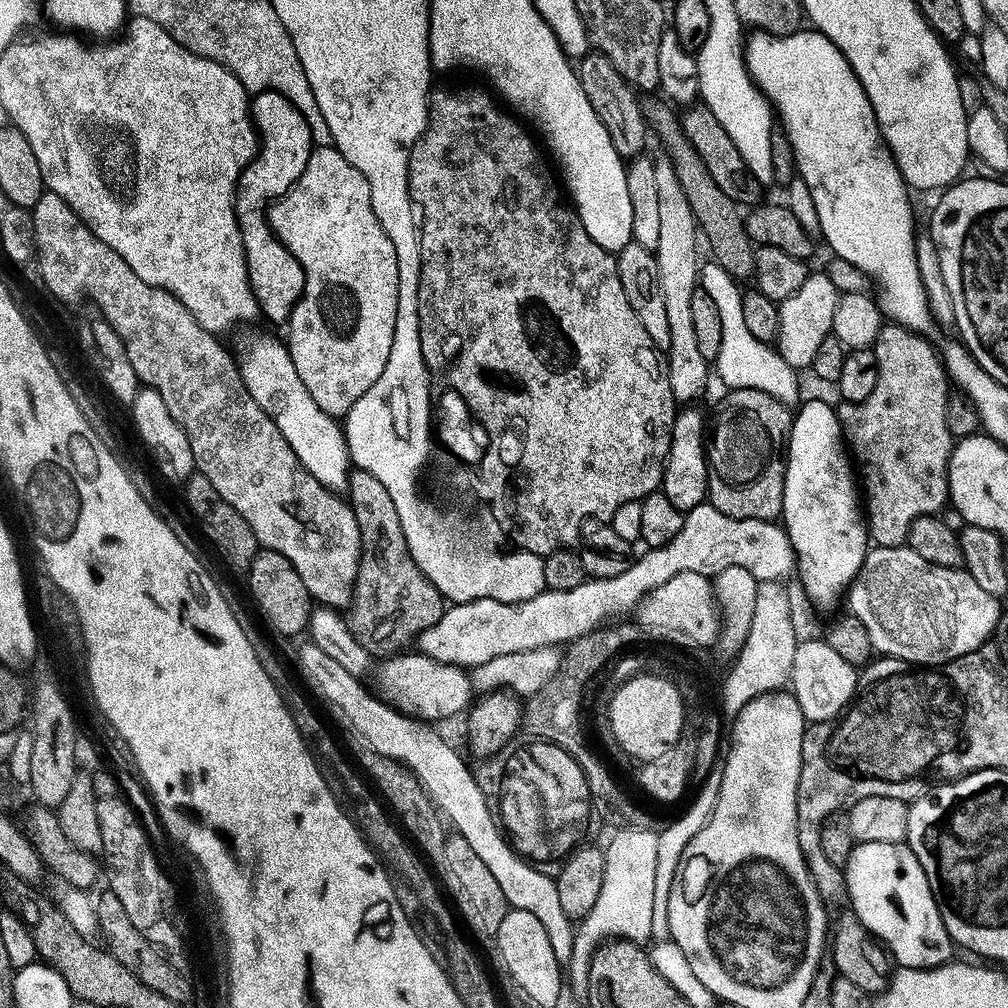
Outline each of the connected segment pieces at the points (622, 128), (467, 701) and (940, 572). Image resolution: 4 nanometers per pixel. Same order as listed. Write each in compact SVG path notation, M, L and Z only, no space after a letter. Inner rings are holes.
M590 50L586 55L579 57L578 71L582 90L586 90L586 98L590 98L590 106L594 106L594 114L602 118L610 138L614 142L614 150L622 158L636 158L645 151L650 140L650 124L644 121L644 108L640 105L641 97L637 89L629 84L628 79L616 69L610 58L598 51Z
M416 650L407 652L387 657L376 672L376 680L385 692L383 695L396 708L408 714L417 712L421 721L444 720L447 716L458 715L460 711L463 713L473 703L472 680L465 669L454 664L443 664Z
M907 546L869 547L868 557L846 593L846 604L847 600L847 611L862 622L866 634L870 634L873 649L885 656L906 660L913 666L945 664L962 658L962 654L978 650L991 641L992 631L1002 611L1001 601L986 594L986 590L982 590L982 586L978 586L963 567L934 566Z

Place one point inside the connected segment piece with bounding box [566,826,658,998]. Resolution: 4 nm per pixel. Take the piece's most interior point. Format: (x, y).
(625, 910)

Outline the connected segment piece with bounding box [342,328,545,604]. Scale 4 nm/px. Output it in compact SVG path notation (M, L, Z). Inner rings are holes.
M397 328L394 330L394 342L390 346L390 358L386 358L386 370L382 370L378 382L374 382L374 386L370 386L370 390L366 390L366 394L362 398L358 398L358 402L354 402L354 406L348 411L348 415L343 417L342 427L344 437L348 443L351 463L356 468L374 474L374 478L378 478L378 482L382 482L382 486L386 486L390 499L394 501L394 510L398 510L398 518L402 521L402 534L406 534L406 546L410 546L410 554L414 558L418 570L422 570L422 574L426 574L426 578L430 578L430 582L434 582L436 589L444 595L445 601L452 604L465 604L471 600L497 600L507 604L517 604L523 600L534 598L538 593L545 591L543 555L538 554L538 556L535 556L536 552L532 550L529 552L515 550L496 552L497 545L485 539L483 534L478 532L477 528L467 521L463 512L456 510L437 511L433 509L431 504L425 504L424 500L421 499L421 495L415 496L415 491L412 488L412 478L416 476L417 468L420 467L420 459L423 459L426 449L426 434L424 433L424 368L420 368L420 348L416 348L417 339L414 338L412 332L400 332Z

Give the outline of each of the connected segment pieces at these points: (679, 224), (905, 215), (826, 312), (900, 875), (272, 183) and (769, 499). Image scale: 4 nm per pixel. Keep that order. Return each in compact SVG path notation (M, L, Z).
M667 158L657 159L654 174L660 203L660 237L654 251L658 262L658 282L662 286L666 319L670 325L670 346L666 350L666 367L670 378L670 390L677 405L688 406L696 402L696 399L707 390L708 372L710 376L710 361L702 358L698 350L690 307L694 290L698 287L698 264L696 268L698 225L690 210L690 202L686 202L686 194L682 194L682 185L678 182L678 174L674 170L672 161Z
M756 30L747 37L744 45L744 63L748 66L748 72L752 75L753 82L756 87L764 93L768 103L772 105L775 115L784 123L784 132L788 135L788 144L792 147L792 156L796 159L795 170L798 176L805 180L806 186L809 187L813 202L816 203L818 222L820 223L820 236L830 247L833 248L835 255L839 259L850 262L863 272L867 277L880 280L882 286L878 296L878 303L881 313L889 321L901 324L904 328L910 329L911 332L919 332L921 334L931 333L932 324L934 325L934 317L932 308L928 305L928 295L922 286L922 278L918 270L918 258L916 257L916 237L918 229L916 229L916 220L912 217L912 204L908 201L910 189L905 184L904 179L900 176L900 171L896 165L896 160L888 150L888 145L884 142L884 136L880 132L880 127L876 121L874 110L870 106L870 98L866 94L866 90L862 86L862 82L854 74L854 70L850 66L850 62L842 54L842 50L838 50L838 46L834 46L834 42L830 42L830 38L826 38L818 30L801 30L792 32L788 36L771 36L769 32Z
M813 271L802 287L790 294L790 298L779 301L780 325L774 341L774 347L787 364L797 370L811 369L814 354L818 354L818 346L832 335L834 310L838 306L841 293L837 292L834 282L830 282L827 271Z
M866 842L856 844L843 869L843 874L844 881L848 884L851 911L855 912L862 926L866 926L866 930L888 949L891 959L900 968L937 968L953 959L954 945L942 922L942 914L930 890L930 882L918 858L908 849L907 843Z
M257 92L251 97L252 122L258 133L258 151L253 160L243 165L236 182L236 221L242 234L246 266L260 316L272 324L287 325L294 306L304 292L304 271L268 225L270 205L289 192L296 179L306 170L312 149L312 131L302 114L285 96L277 92Z
M734 388L727 393L728 397L720 404L720 413L716 416L716 429L711 429L710 443L706 448L708 457L708 495L707 503L714 505L718 510L722 510L722 514L726 514L730 518L738 518L739 520L770 520L775 521L784 510L784 479L786 478L786 466L788 465L788 437L791 434L791 426L793 413L790 411L789 405L783 404L778 398L774 398L770 394L766 394L762 390L754 390L753 388Z

